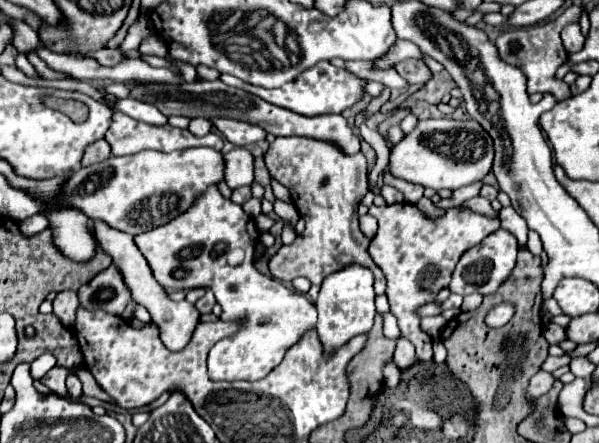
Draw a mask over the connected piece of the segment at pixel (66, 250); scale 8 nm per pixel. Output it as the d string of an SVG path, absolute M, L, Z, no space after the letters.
M76 209L48 211L56 247L74 261L90 261L96 253L94 239L88 231L88 219Z

